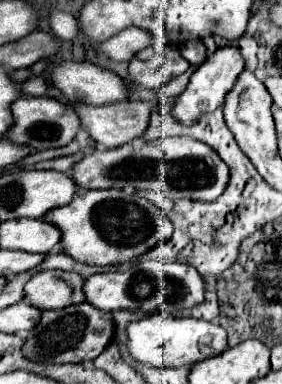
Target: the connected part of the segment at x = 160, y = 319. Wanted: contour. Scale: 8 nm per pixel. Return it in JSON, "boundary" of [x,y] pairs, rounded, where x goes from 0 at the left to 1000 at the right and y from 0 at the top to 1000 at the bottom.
{"boundary":[[[546,815],[496,836],[468,836],[447,852],[454,914],[475,940],[539,956],[674,956],[695,940],[780,924],[801,898],[801,862],[723,831],[681,826],[610,826],[596,815]]]}

